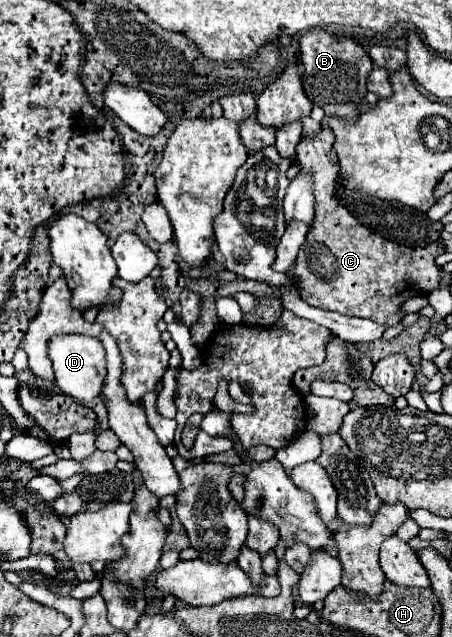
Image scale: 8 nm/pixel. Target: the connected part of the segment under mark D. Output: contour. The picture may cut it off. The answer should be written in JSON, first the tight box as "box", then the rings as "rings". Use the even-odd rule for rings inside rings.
{"box":[48,335,106,403],"rings":[[[54,335],[48,341],[48,357],[52,361],[54,379],[60,391],[80,403],[88,403],[102,393],[104,377],[106,377],[106,359],[104,347],[96,337],[88,335]]]}

